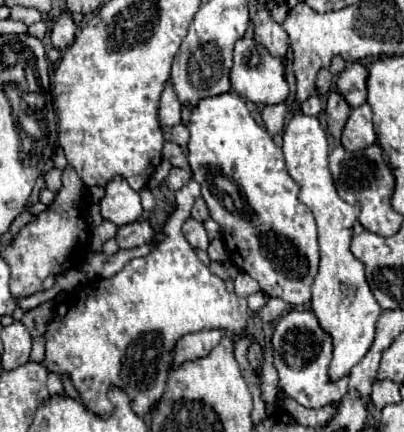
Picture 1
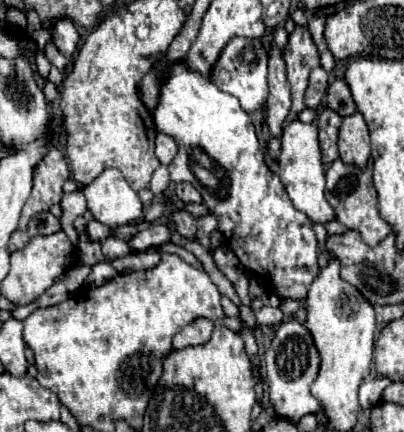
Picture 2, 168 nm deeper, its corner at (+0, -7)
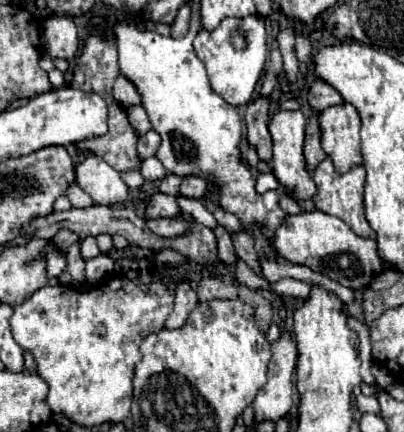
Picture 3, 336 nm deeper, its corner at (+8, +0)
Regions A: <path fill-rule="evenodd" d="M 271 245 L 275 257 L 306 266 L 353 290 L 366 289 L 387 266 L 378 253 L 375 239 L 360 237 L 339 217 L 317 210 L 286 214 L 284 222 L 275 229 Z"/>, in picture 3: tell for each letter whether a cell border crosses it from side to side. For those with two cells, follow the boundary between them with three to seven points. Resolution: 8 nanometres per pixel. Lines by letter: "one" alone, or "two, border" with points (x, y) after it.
A: one

